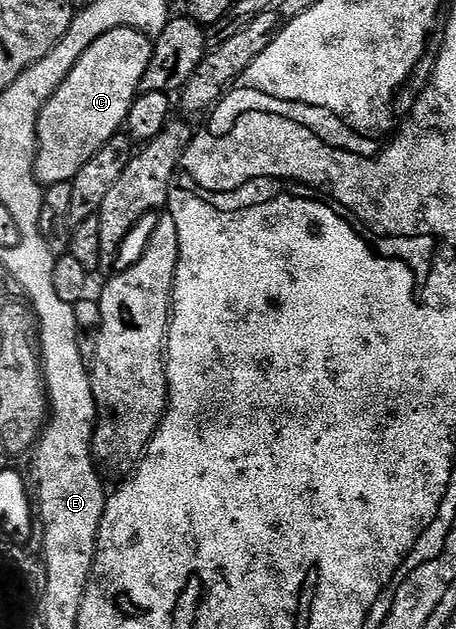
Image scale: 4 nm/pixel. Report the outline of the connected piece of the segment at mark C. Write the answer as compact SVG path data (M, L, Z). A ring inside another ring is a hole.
M123 26L98 36L98 40L82 52L70 76L62 80L38 116L36 179L41 187L71 182L78 168L82 168L106 140L125 129L132 102L141 93L140 85L146 74L146 64L150 64L152 43L149 35Z

